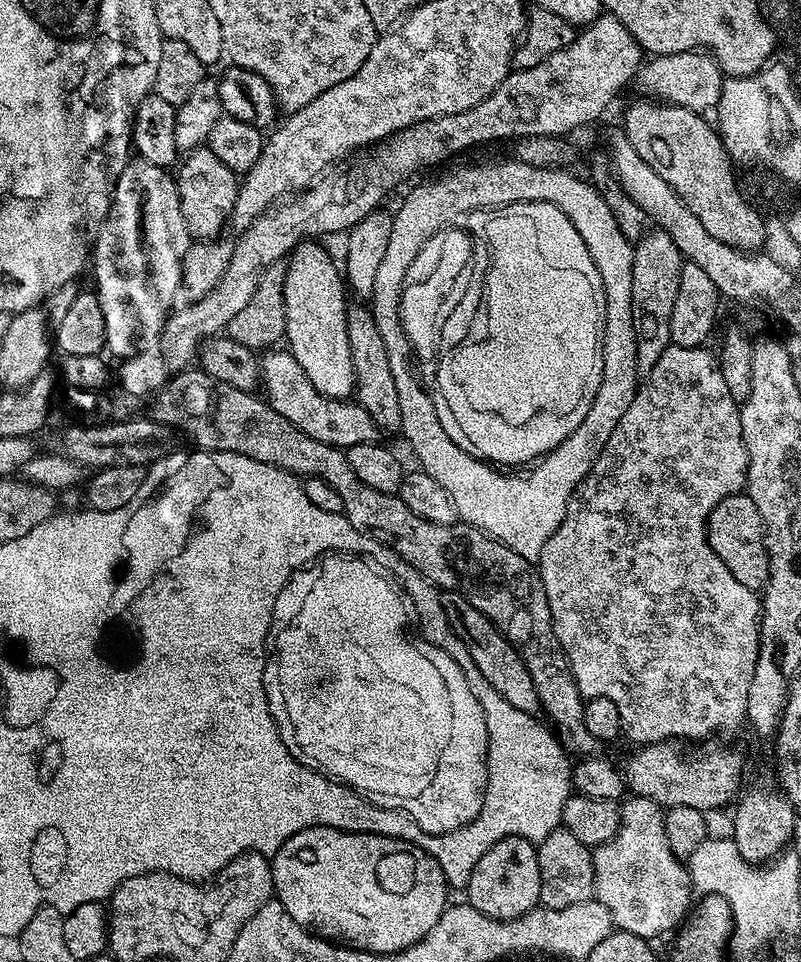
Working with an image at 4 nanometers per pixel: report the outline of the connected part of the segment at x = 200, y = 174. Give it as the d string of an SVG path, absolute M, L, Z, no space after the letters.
M201 146L187 153L179 161L174 179L180 195L182 218L186 218L186 230L193 241L214 240L221 235L225 227L229 227L232 211L236 206L240 180L237 173L225 166L207 146Z

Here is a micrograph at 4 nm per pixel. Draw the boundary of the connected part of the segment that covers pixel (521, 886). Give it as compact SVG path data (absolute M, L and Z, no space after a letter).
M502 838L478 858L466 889L466 902L495 920L513 920L540 904L537 845L526 838Z

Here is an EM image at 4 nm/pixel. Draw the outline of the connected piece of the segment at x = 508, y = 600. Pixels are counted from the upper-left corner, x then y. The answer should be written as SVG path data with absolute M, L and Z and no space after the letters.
M185 370L172 377L163 388L151 397L151 400L151 419L175 430L179 435L181 432L190 443L197 444L200 447L197 449L203 450L205 453L233 452L234 454L242 454L246 458L254 458L254 462L266 462L270 468L281 468L289 474L301 478L309 476L322 478L322 482L326 482L326 486L334 486L334 491L342 498L342 506L344 507L342 514L347 518L348 524L354 526L354 530L358 530L364 536L374 538L377 544L385 548L394 549L401 560L405 560L414 570L421 572L438 589L462 594L462 598L466 598L466 602L470 602L470 606L482 610L482 614L486 614L486 618L490 618L493 626L510 643L515 644L520 649L520 657L524 659L526 670L530 670L530 682L534 682L534 690L538 690L543 715L548 715L546 717L547 723L556 733L556 739L564 747L565 752L569 754L577 752L575 755L583 758L597 755L601 751L601 741L596 740L594 734L590 734L584 725L584 710L583 707L578 706L582 697L574 682L570 662L552 629L550 602L546 602L546 586L542 582L537 565L533 561L522 558L522 554L514 554L514 550L510 550L510 546L506 546L501 540L492 539L470 524L430 522L426 518L414 514L414 510L410 510L410 506L406 506L406 502L402 502L399 494L394 496L382 494L382 490L374 490L371 486L366 486L366 482L362 482L362 478L358 478L358 474L354 474L354 469L350 466L345 449L335 448L326 442L318 442L314 438L310 438L310 434L302 434L302 430L298 430L298 426L294 426L294 422L286 422L286 418L282 418L282 414L278 414L278 410L270 407L267 399L261 398L256 392L238 390L238 386L218 382L199 370Z

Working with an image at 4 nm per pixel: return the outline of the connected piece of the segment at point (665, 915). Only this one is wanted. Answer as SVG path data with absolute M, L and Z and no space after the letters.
M635 794L624 802L615 838L599 844L592 853L592 891L594 899L610 910L613 925L619 931L652 942L663 932L671 933L685 919L694 904L694 889L685 861L672 853L670 842L666 842L665 809L650 798Z

